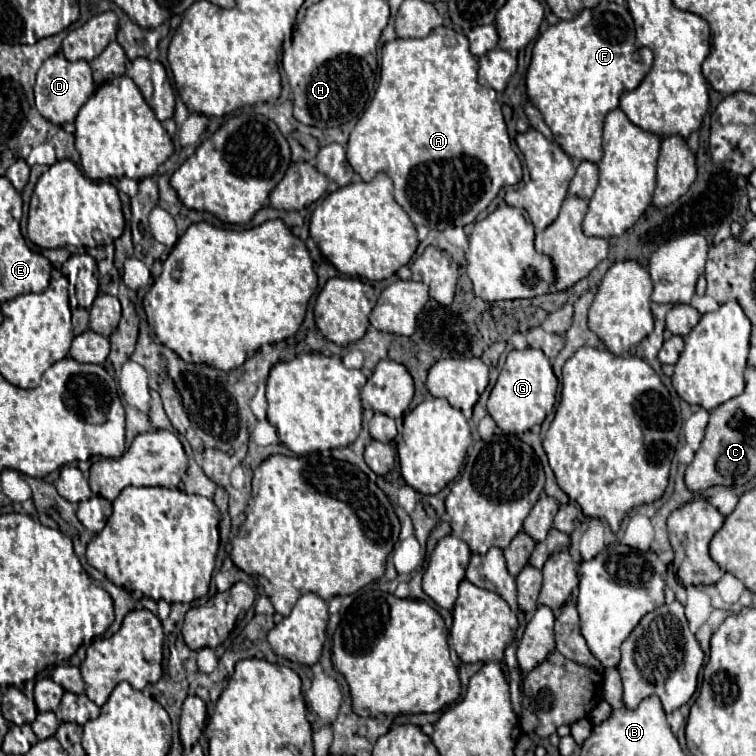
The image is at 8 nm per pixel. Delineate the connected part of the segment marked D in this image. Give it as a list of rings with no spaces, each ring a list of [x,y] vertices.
[[[62,52],[50,56],[42,68],[38,70],[36,86],[34,86],[34,96],[36,96],[36,108],[44,118],[48,118],[54,124],[64,124],[64,122],[74,122],[76,112],[88,102],[92,92],[96,90],[94,80],[92,80],[92,70],[86,60],[78,62],[68,62]]]

